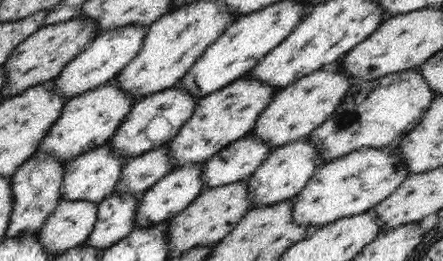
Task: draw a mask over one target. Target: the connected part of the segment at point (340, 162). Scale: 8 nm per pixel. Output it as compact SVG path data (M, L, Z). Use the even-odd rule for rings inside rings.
M399 142L387 147L354 150L325 162L311 176L305 189L296 197L294 220L297 223L307 223L315 229L347 216L373 210L377 204L391 196L409 176L409 167L407 163L403 163L403 157L399 153Z

